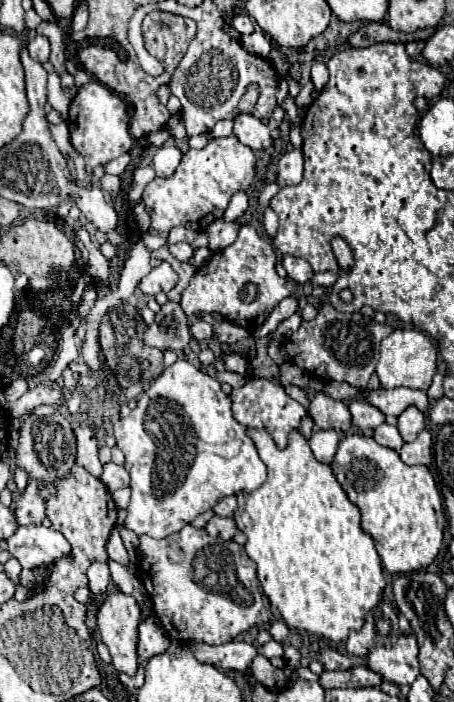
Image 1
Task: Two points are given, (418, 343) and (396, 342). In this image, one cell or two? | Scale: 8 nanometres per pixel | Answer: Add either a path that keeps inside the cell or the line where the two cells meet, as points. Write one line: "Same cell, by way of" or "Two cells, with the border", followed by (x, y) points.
Same cell, by way of (396, 348)

